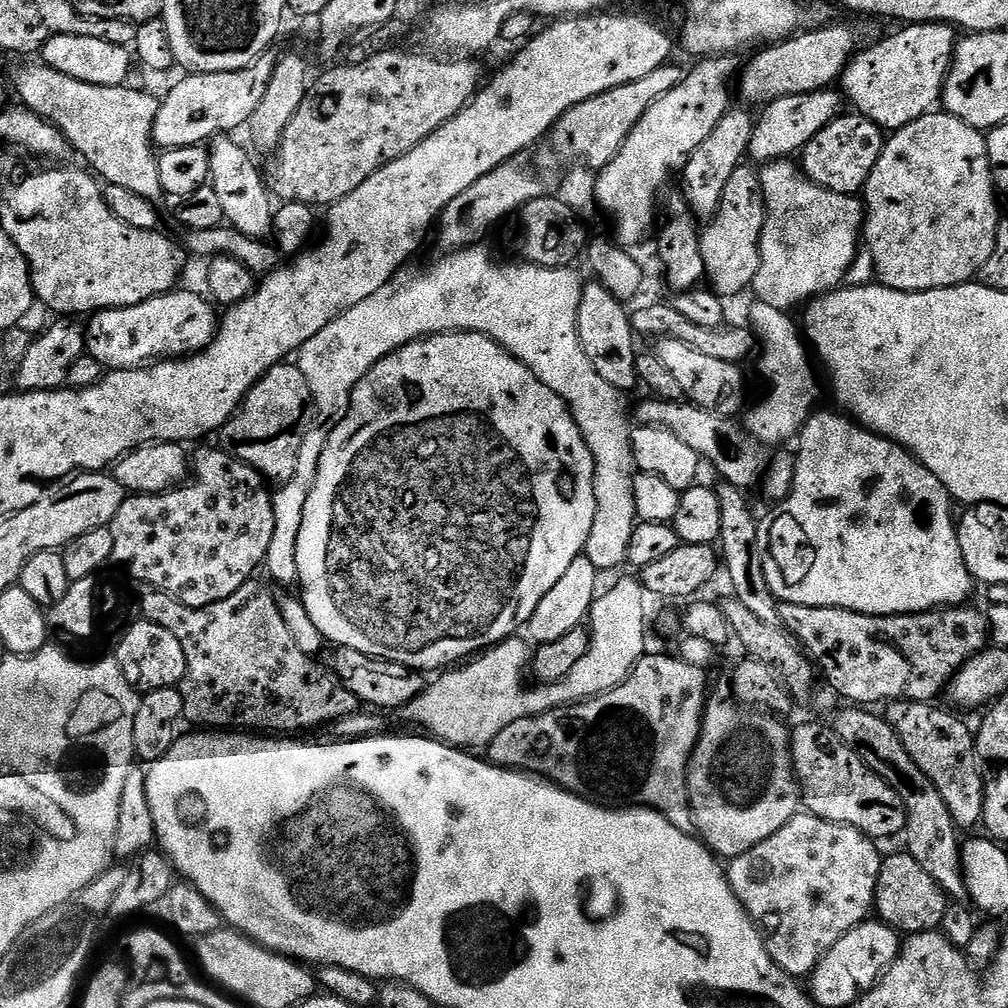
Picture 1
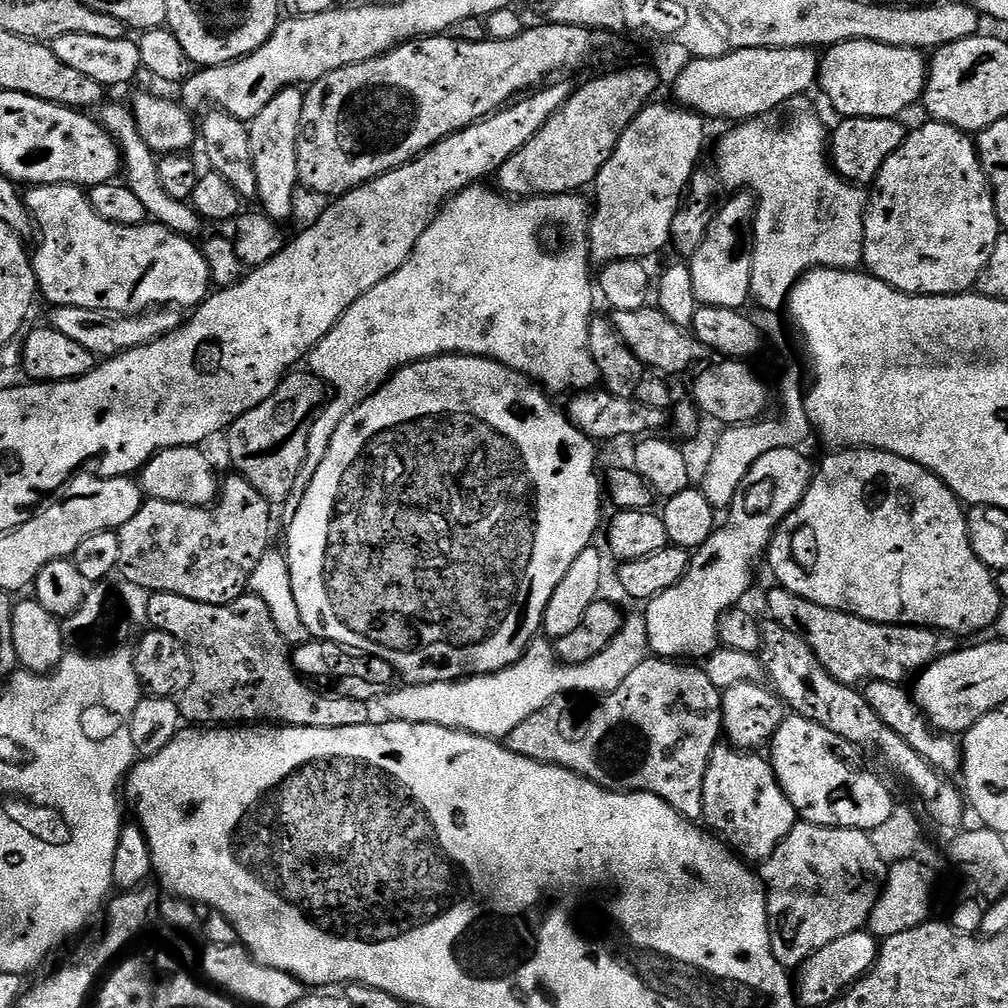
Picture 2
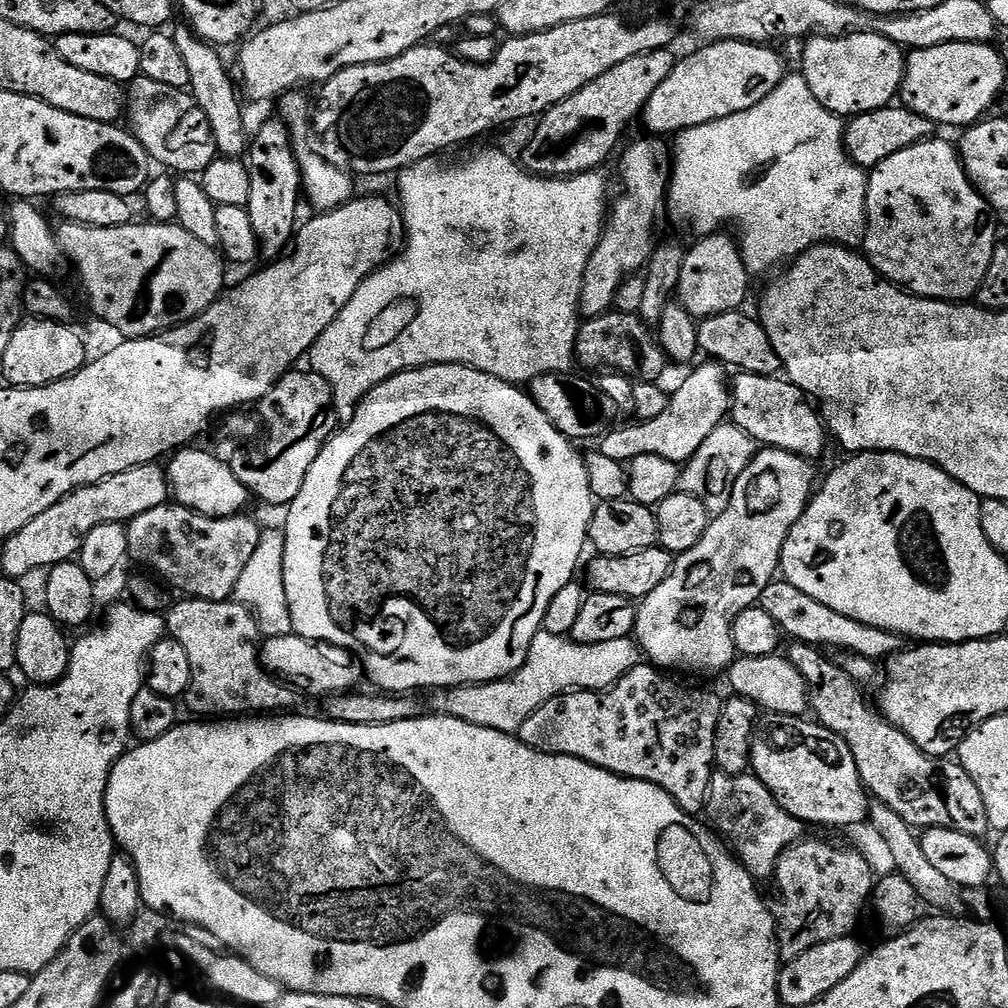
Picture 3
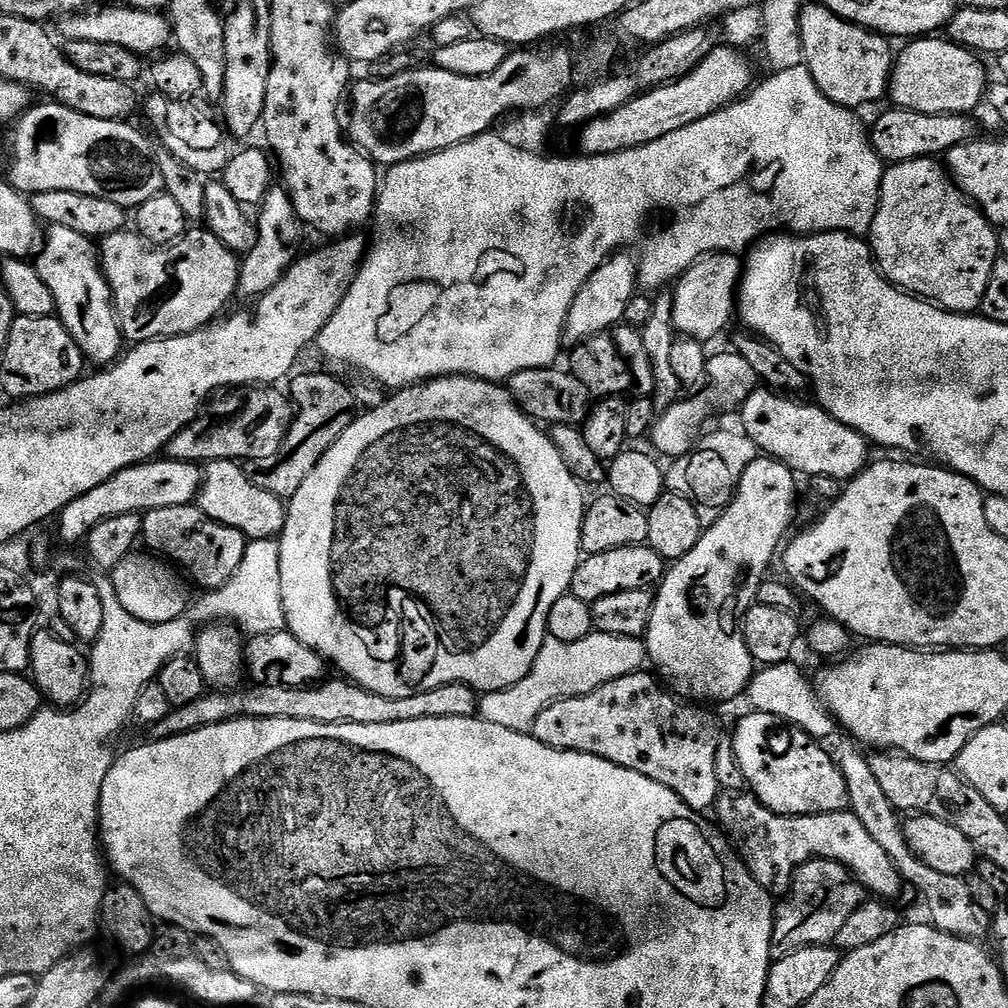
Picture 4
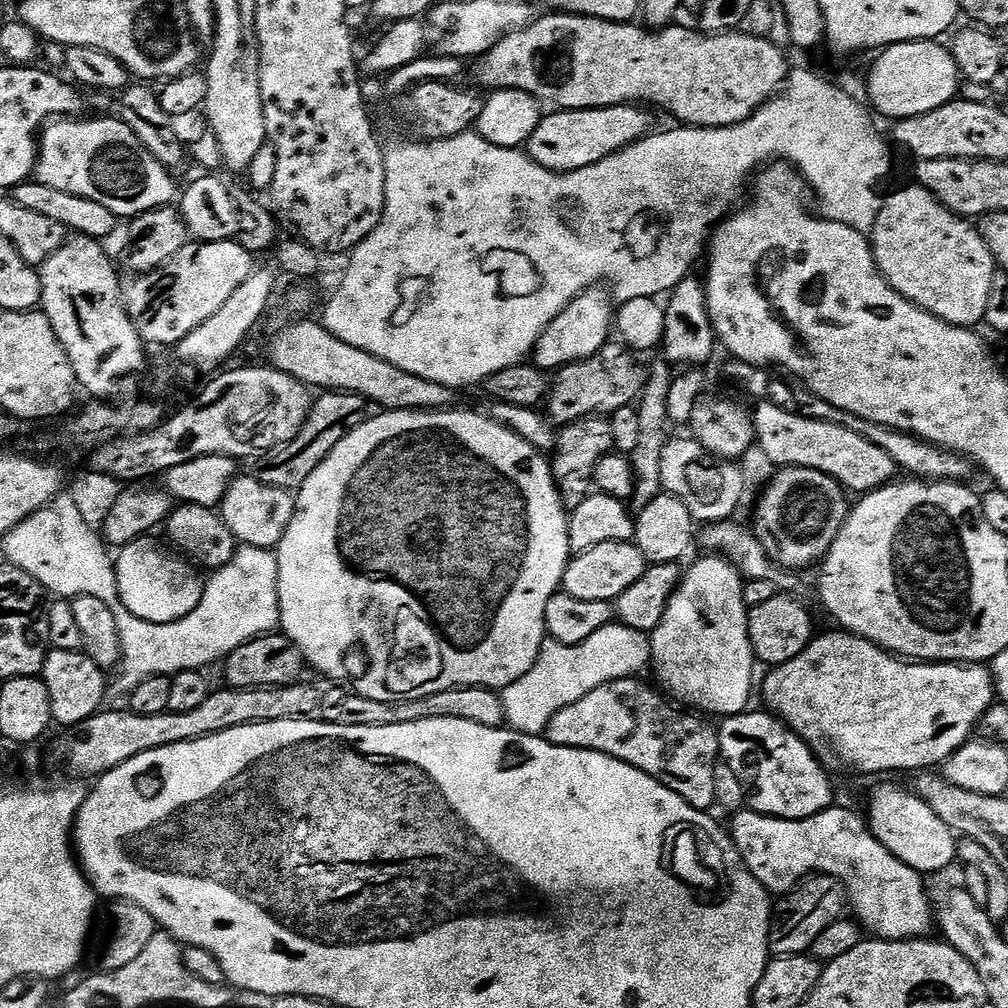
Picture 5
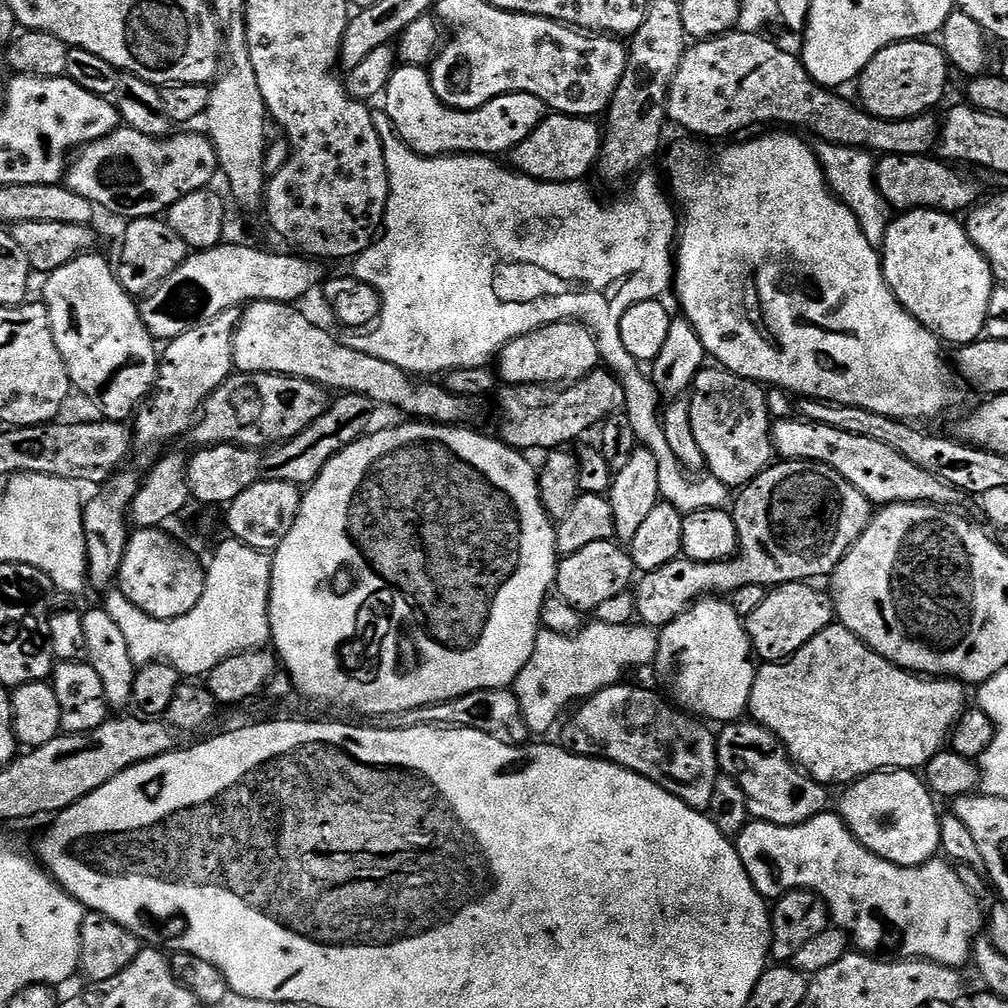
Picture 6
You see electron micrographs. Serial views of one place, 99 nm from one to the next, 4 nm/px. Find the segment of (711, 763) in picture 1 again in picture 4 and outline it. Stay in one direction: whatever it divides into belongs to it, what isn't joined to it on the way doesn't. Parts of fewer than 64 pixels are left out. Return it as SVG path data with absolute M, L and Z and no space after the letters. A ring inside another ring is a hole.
M742 791L721 795L714 805L715 812L719 827L726 830L740 861L767 892L787 893L796 869L807 860L815 859L833 860L846 866L861 888L873 897L896 898L892 896L902 889L900 872L890 854L874 842L874 837L851 810L817 816L780 816L771 812L757 796Z

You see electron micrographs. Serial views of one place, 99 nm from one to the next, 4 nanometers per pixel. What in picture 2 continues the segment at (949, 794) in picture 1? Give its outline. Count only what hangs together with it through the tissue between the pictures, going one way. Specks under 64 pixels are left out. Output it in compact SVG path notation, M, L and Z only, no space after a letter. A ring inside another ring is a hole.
M869 680L863 685L862 691L870 710L910 746L910 750L916 750L930 766L934 766L939 772L945 774L959 773L962 768L962 748L959 743L956 744L951 735L936 731L928 722L927 716L917 707L909 689L899 684L891 684L885 680Z

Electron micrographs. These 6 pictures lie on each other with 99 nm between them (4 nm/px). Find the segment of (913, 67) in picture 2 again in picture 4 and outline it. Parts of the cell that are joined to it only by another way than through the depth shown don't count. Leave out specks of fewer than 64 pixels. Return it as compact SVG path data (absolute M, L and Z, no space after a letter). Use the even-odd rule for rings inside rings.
M808 2L800 12L799 34L801 49L804 52L803 67L814 78L818 90L843 108L860 110L863 104L872 104L875 100L885 99L892 79L892 65L894 63L894 48L890 45L889 37L860 27L859 24L850 24L841 16L836 16L822 2Z

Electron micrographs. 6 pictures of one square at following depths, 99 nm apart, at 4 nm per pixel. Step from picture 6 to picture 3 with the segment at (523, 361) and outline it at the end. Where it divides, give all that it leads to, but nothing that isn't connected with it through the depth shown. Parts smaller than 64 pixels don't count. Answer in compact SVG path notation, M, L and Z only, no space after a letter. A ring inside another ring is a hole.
M651 134L645 137L645 140L636 140L628 149L623 149L624 157L620 160L620 197L611 201L604 231L588 259L584 289L580 295L581 313L588 318L603 316L615 305L616 295L626 277L643 269L658 247L656 220L665 219L666 216L668 181L674 156L667 139ZM632 171L640 172L640 181L632 177Z

